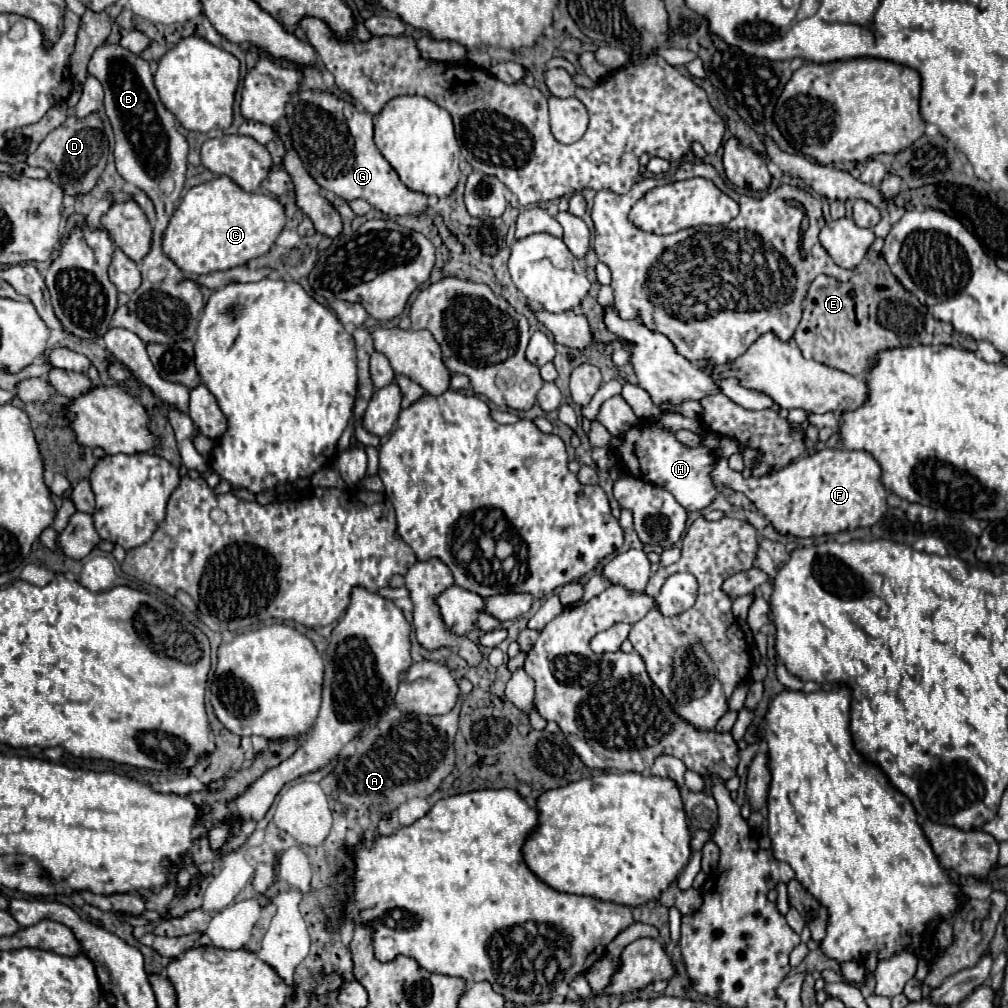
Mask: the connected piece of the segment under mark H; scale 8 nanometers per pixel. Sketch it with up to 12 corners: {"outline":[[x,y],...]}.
{"outline":[[638,423],[616,453],[686,511],[712,503],[716,457]]}

